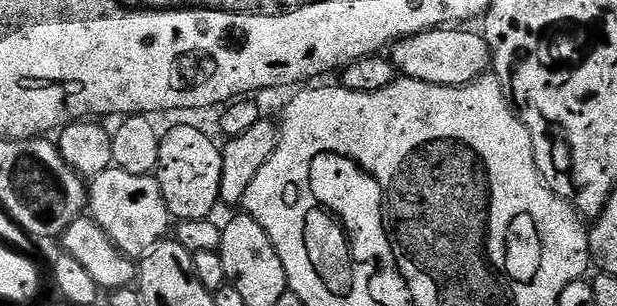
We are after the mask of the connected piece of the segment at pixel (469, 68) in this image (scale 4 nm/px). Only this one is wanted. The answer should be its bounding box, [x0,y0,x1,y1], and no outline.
[388,27,492,87]

